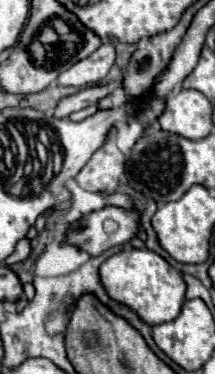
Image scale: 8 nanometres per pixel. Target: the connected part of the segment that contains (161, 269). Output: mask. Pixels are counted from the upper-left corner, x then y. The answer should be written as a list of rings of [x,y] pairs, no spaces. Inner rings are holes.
[[[124,248],[122,252],[106,260],[98,274],[102,286],[106,288],[106,294],[124,306],[130,306],[140,316],[140,320],[144,320],[150,326],[172,322],[180,314],[186,292],[182,274],[152,250]]]

